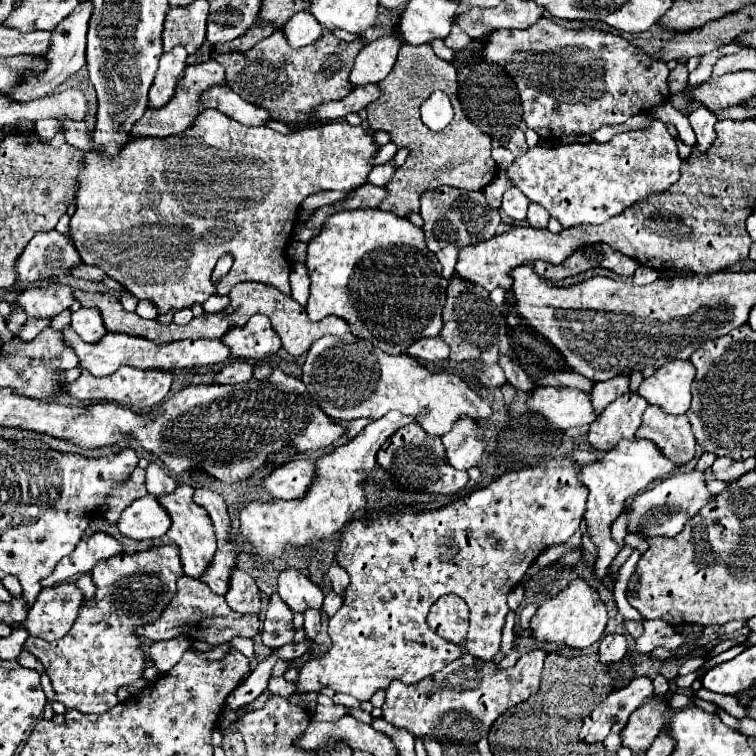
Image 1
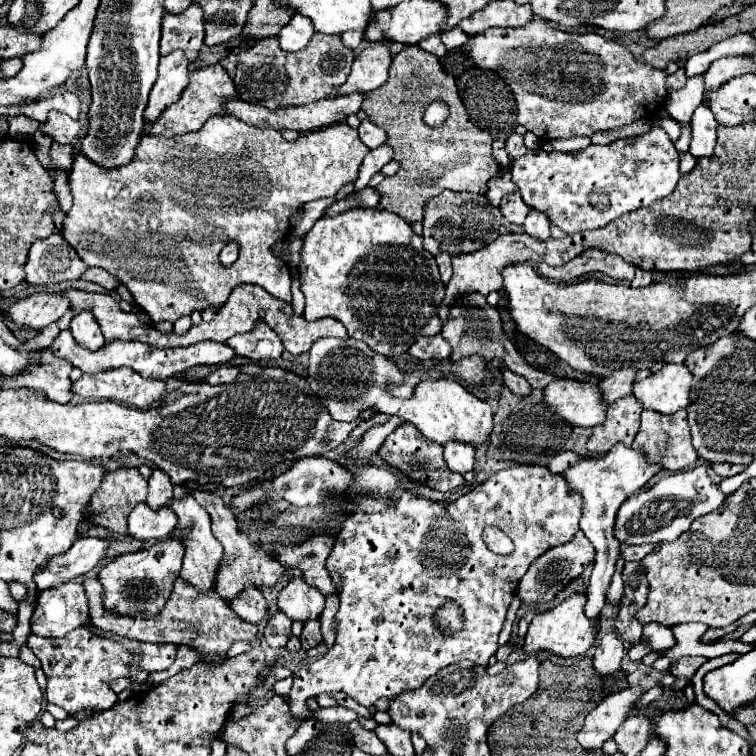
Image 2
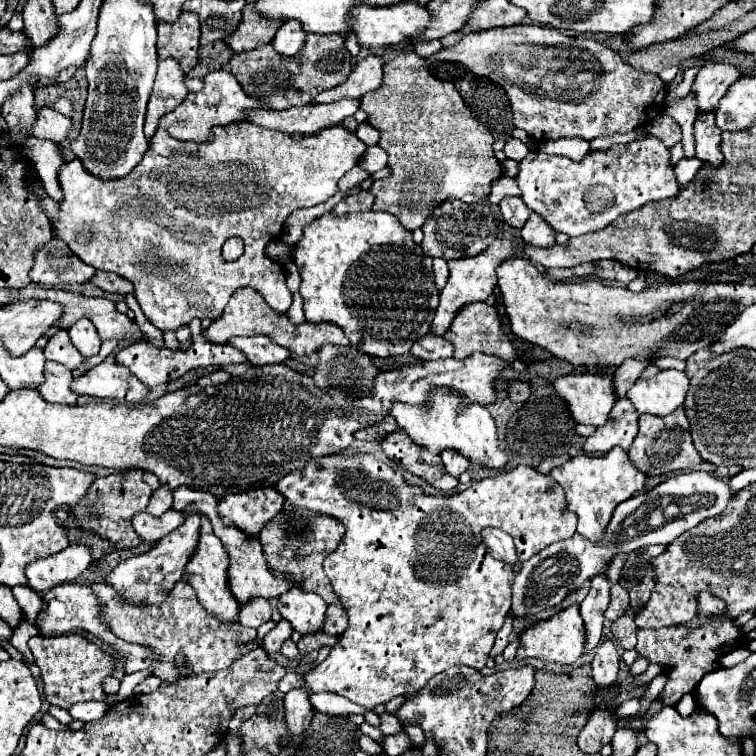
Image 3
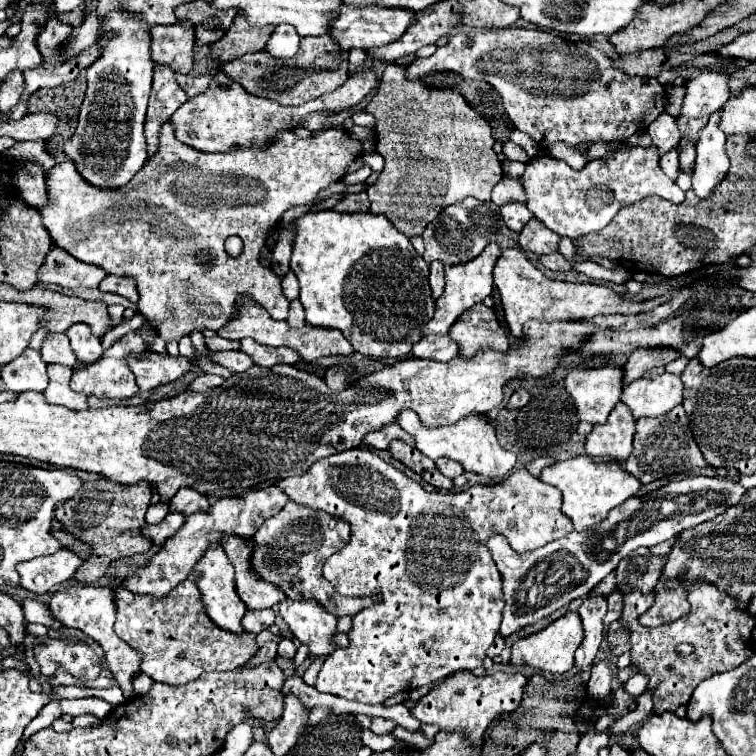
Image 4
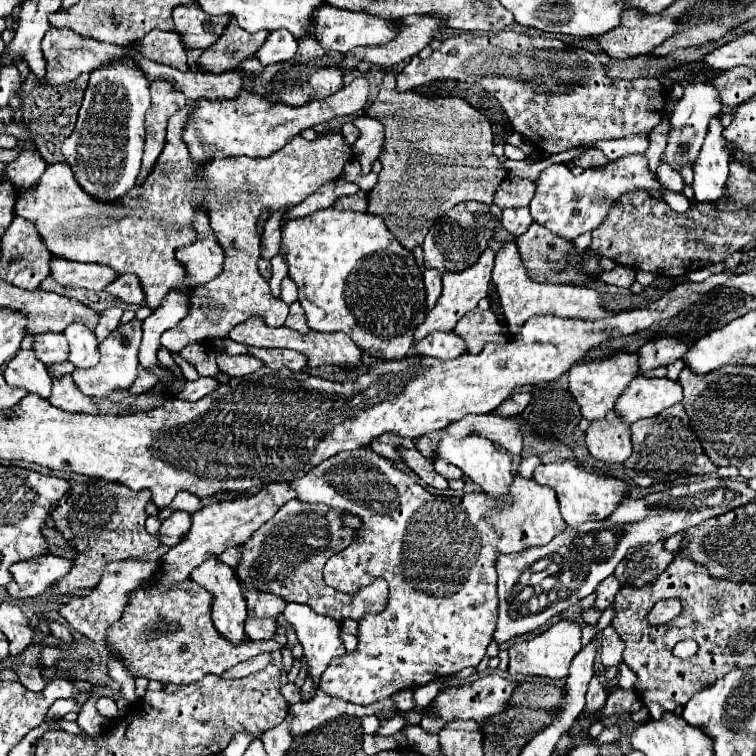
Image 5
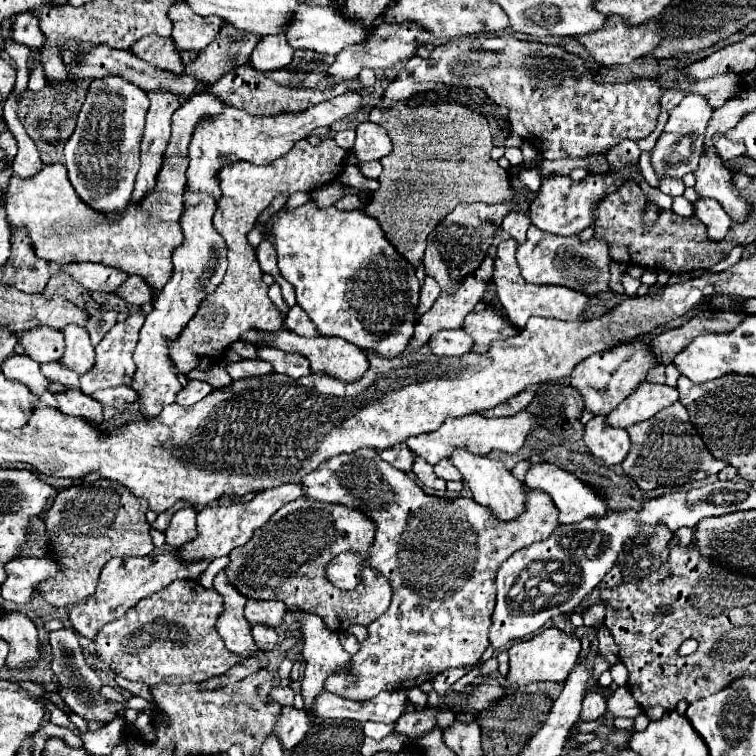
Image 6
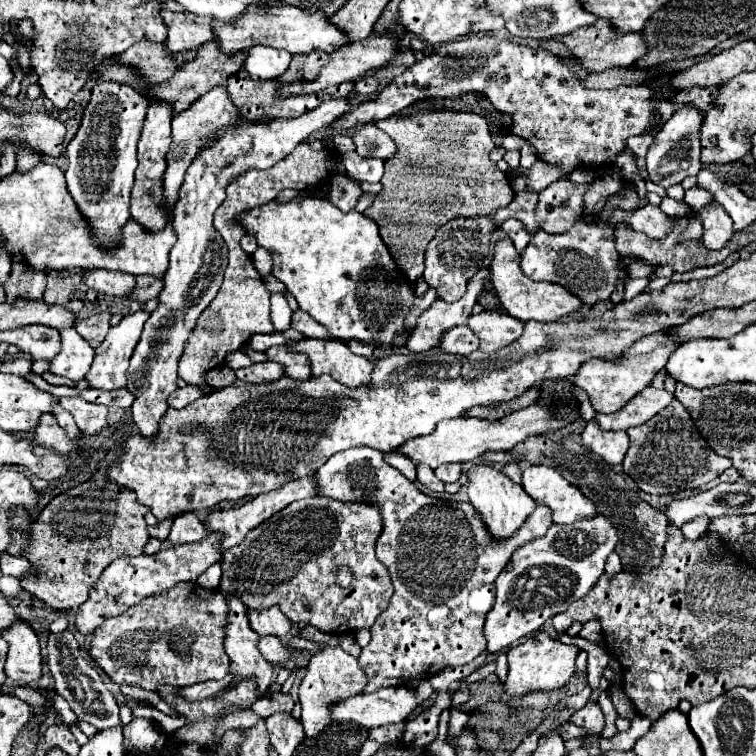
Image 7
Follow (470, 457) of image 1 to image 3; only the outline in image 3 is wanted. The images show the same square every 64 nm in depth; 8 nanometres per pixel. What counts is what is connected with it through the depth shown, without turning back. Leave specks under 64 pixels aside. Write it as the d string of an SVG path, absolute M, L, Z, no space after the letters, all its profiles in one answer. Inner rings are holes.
M442 452L442 462L444 462L446 472L452 476L460 476L462 472L470 468L470 460L464 460L460 452Z

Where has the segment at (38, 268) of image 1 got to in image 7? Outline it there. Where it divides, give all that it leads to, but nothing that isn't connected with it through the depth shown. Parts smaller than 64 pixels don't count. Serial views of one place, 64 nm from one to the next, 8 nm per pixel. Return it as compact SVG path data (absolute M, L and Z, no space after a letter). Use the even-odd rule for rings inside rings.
M100 268L84 270L82 274L84 284L92 290L110 294L110 296L128 296L134 288L134 276L132 274L122 274L122 272L108 272Z

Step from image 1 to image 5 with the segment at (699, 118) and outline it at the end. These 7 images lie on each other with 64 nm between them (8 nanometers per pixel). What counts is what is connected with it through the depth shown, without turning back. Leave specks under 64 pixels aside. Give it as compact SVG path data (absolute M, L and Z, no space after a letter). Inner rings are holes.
M712 118L708 128L708 136L702 144L700 156L694 164L694 196L698 202L712 202L722 200L726 196L724 182L728 178L728 162L730 154L724 152L726 138L722 136L720 118Z

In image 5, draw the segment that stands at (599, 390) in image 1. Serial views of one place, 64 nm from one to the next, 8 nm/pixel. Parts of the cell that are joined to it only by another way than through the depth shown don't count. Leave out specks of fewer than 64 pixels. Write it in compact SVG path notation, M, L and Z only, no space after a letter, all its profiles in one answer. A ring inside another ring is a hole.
M662 336L642 346L640 352L640 374L646 370L654 370L658 366L668 366L676 362L688 350L688 338Z

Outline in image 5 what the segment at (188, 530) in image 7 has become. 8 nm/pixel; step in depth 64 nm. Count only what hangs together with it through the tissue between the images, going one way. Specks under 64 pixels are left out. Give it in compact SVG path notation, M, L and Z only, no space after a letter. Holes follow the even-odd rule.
M174 512L170 518L166 518L160 526L158 540L164 548L170 548L180 542L180 538L188 532L190 528L190 514L188 512Z

